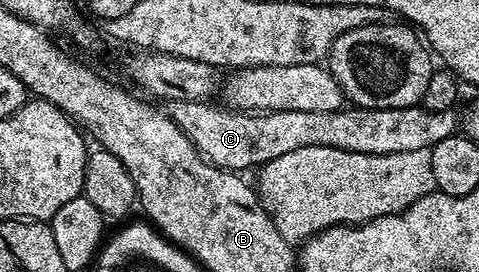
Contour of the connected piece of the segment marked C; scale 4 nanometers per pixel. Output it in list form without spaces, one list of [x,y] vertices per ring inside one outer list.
[[[175,101],[168,106],[167,112],[206,161],[230,171],[256,170],[271,159],[279,159],[279,155],[287,155],[287,151],[299,151],[299,147],[335,147],[363,155],[399,155],[403,151],[430,150],[439,139],[452,137],[459,129],[459,117],[453,109],[427,111],[421,105],[382,109],[342,107],[339,111],[326,113],[243,113],[240,109],[213,104],[209,101]]]

